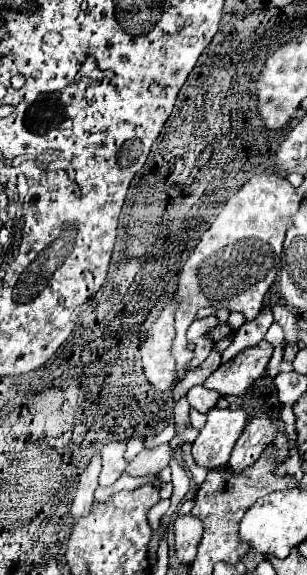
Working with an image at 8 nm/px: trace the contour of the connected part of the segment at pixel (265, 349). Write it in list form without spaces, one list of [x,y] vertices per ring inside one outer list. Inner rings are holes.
[[[267,341],[243,351],[227,365],[221,365],[213,375],[207,377],[203,387],[217,391],[219,395],[245,395],[247,389],[257,381],[271,359],[273,347]]]

